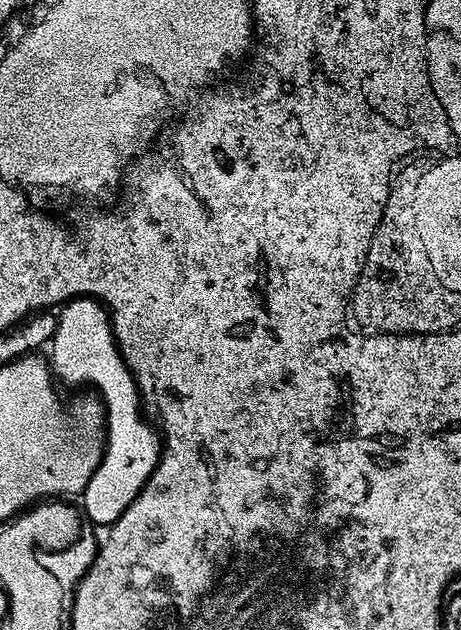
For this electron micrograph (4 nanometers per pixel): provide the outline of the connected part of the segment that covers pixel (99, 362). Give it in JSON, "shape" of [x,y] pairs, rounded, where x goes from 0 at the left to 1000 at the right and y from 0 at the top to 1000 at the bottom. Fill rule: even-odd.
{"shape":[[[161,471],[128,492],[111,554],[108,584],[119,603],[132,613],[182,611],[174,614],[204,621],[206,629],[226,638],[226,721],[189,773],[193,784],[226,783],[226,797],[197,795],[191,786],[174,786],[163,790],[165,802],[148,808],[165,841],[154,841],[139,865],[152,867],[148,892],[165,910],[174,910],[174,892],[208,897],[208,890],[226,884],[226,857],[234,854],[234,846],[243,846],[243,840],[252,840],[252,833],[286,814],[282,803],[312,778],[312,768],[347,732],[351,700],[341,683],[336,687],[304,657],[308,632],[295,616],[295,603],[252,548],[239,498],[206,471]],[[217,813],[226,813],[219,821],[197,821],[197,814]]]}

